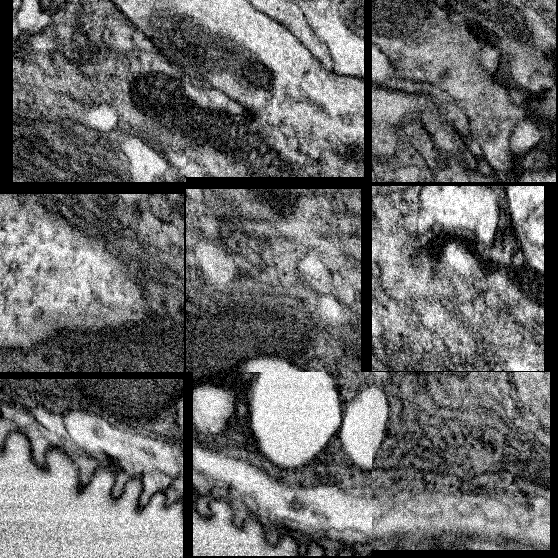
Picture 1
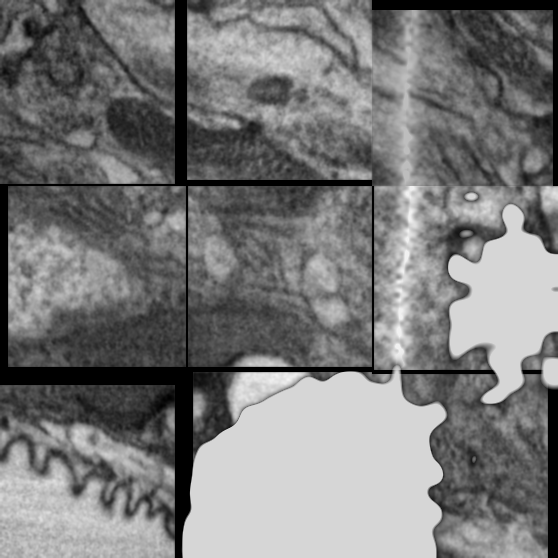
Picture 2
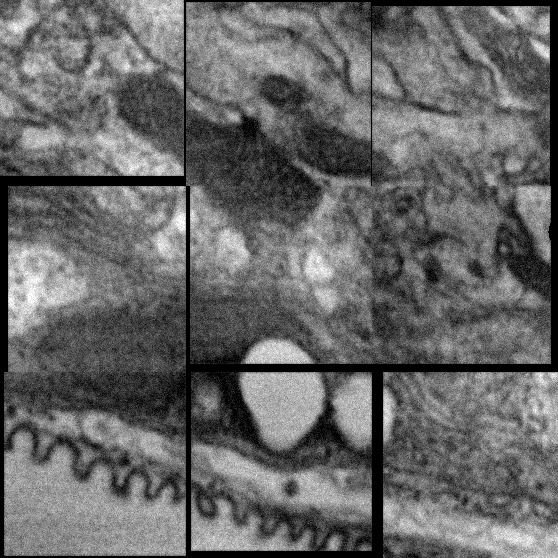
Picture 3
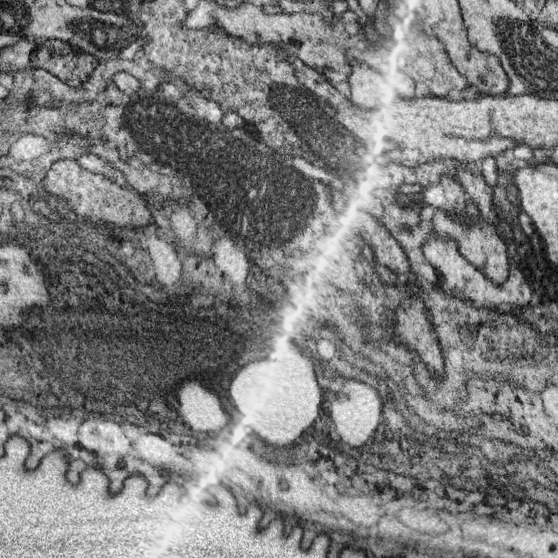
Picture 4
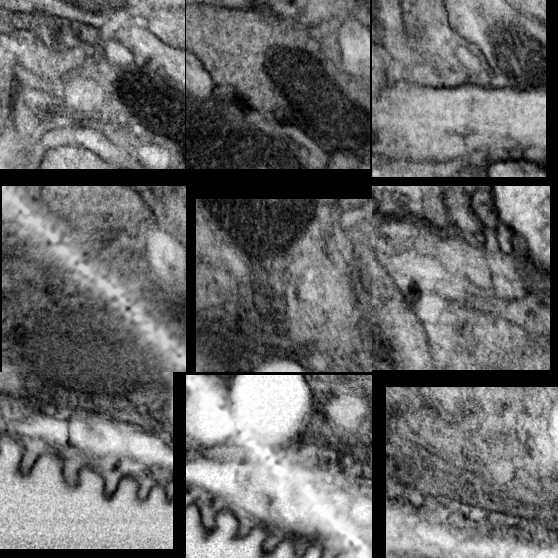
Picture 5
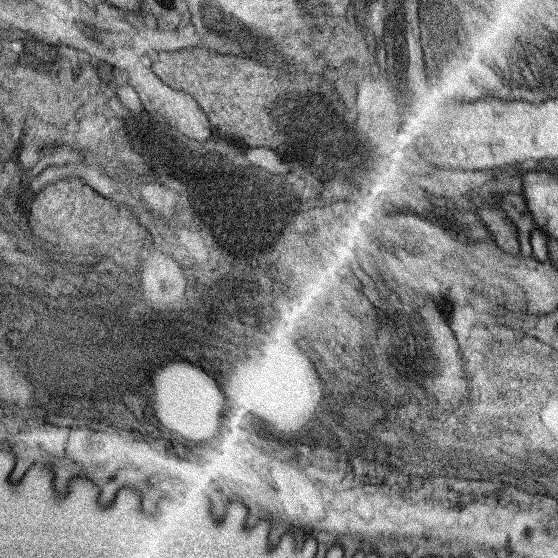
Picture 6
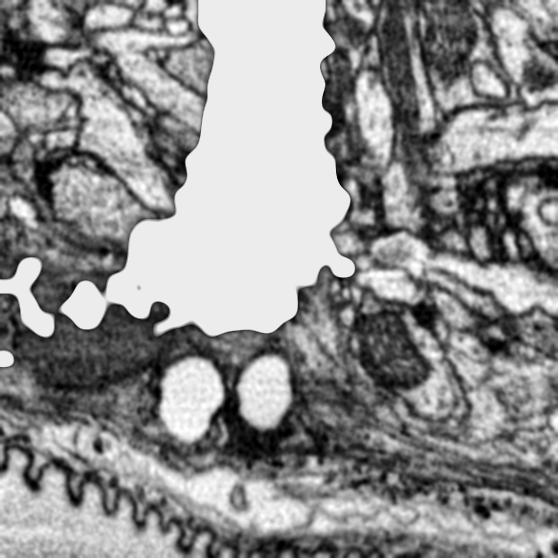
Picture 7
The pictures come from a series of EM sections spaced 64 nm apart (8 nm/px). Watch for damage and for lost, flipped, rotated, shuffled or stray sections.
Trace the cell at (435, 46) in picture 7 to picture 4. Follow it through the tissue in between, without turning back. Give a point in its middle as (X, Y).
(438, 7)

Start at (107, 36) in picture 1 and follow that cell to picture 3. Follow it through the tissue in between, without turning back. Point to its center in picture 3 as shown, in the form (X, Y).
(119, 60)

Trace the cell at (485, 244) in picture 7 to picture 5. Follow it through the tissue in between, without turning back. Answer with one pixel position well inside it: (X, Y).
(460, 205)

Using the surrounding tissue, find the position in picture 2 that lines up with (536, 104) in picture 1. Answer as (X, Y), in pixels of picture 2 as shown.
(543, 129)

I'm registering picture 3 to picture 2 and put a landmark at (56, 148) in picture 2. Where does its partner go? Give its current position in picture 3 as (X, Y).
(58, 131)

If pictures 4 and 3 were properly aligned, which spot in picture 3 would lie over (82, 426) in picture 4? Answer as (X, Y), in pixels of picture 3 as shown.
(85, 419)

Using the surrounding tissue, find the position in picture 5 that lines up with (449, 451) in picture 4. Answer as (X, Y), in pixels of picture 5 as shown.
(457, 465)

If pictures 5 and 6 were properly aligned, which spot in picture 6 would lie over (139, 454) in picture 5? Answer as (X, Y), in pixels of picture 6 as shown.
(141, 461)

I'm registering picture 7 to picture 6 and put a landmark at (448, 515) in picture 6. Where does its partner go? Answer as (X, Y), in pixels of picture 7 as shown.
(468, 519)

